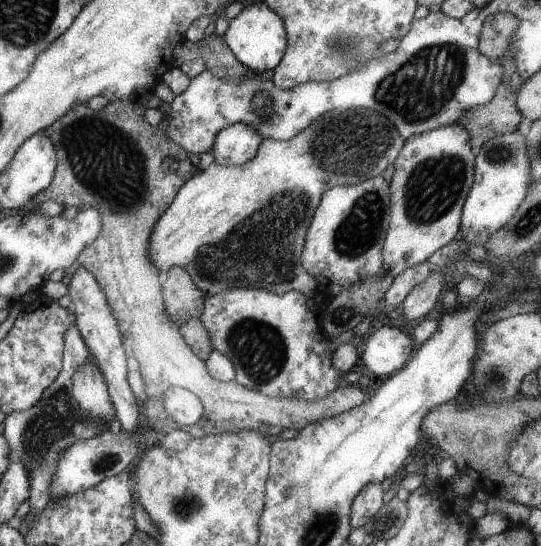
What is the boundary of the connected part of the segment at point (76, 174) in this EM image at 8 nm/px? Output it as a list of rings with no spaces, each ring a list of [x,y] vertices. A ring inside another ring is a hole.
[[[145,90],[144,92],[135,92],[133,95],[127,97],[127,99],[109,102],[104,108],[98,110],[99,113],[97,113],[97,111],[93,111],[93,109],[91,109],[91,107],[89,107],[87,104],[88,102],[77,102],[76,104],[73,104],[73,107],[69,109],[67,113],[65,113],[65,117],[61,117],[61,121],[57,121],[57,125],[53,125],[53,129],[47,129],[47,131],[45,131],[45,135],[47,135],[47,137],[53,137],[53,141],[57,141],[56,156],[58,157],[58,164],[52,184],[48,188],[45,188],[43,192],[39,193],[33,201],[33,207],[39,206],[40,204],[45,203],[45,201],[57,201],[59,204],[63,204],[65,209],[70,208],[71,206],[78,207],[78,209],[81,206],[91,206],[96,207],[102,213],[102,233],[93,244],[88,245],[88,247],[85,248],[83,252],[81,252],[75,267],[86,267],[97,278],[102,291],[105,292],[106,298],[108,299],[108,304],[111,306],[114,316],[117,318],[118,326],[124,341],[124,346],[128,351],[127,355],[129,357],[129,361],[132,362],[134,368],[140,371],[146,391],[149,393],[159,394],[165,392],[167,389],[174,388],[175,386],[192,391],[201,400],[201,403],[204,407],[204,415],[196,424],[191,424],[190,427],[182,427],[185,431],[188,431],[193,438],[200,438],[209,434],[219,435],[240,432],[243,430],[257,430],[265,437],[269,437],[269,439],[275,439],[278,438],[279,435],[285,431],[285,429],[296,429],[299,431],[314,421],[319,421],[323,418],[339,415],[340,413],[349,411],[350,409],[356,408],[362,403],[365,403],[373,395],[373,393],[375,393],[374,387],[379,383],[379,381],[375,381],[374,385],[367,388],[361,388],[361,386],[355,383],[348,384],[347,386],[343,385],[343,387],[338,387],[334,392],[331,392],[329,395],[327,395],[327,397],[315,400],[313,402],[310,402],[309,400],[303,401],[293,398],[269,397],[260,391],[243,387],[243,385],[237,383],[237,380],[229,380],[228,382],[217,381],[209,373],[206,362],[204,362],[202,359],[199,359],[199,357],[193,353],[193,350],[191,350],[190,347],[186,344],[184,337],[179,331],[179,326],[176,323],[173,323],[173,320],[166,312],[163,294],[163,276],[159,273],[156,266],[152,264],[151,258],[148,257],[148,245],[149,240],[151,240],[153,228],[155,228],[156,223],[163,215],[164,211],[169,207],[169,205],[171,205],[171,203],[173,203],[173,200],[175,199],[179,189],[181,189],[181,186],[190,177],[193,177],[193,174],[196,174],[200,169],[200,156],[191,152],[186,152],[184,147],[174,144],[174,141],[166,134],[163,126],[151,126],[151,124],[143,119],[145,110],[149,108],[147,106],[147,102],[154,95],[154,91],[155,90],[150,92],[149,90]]]

